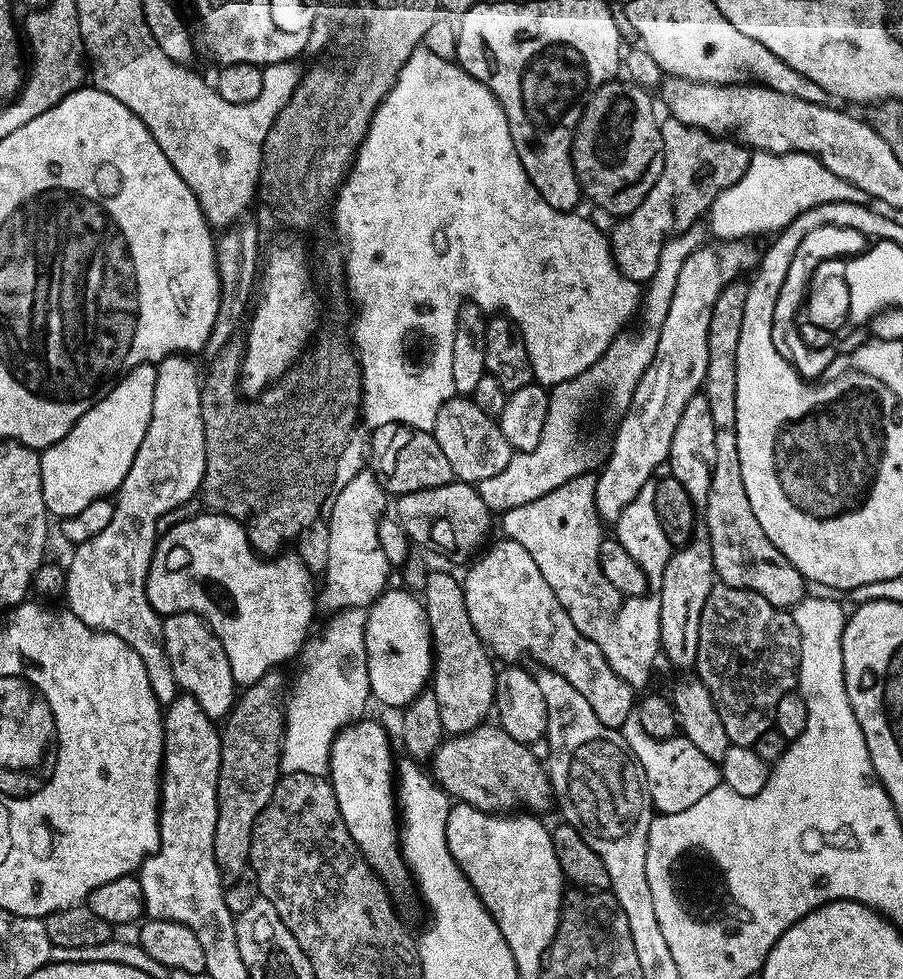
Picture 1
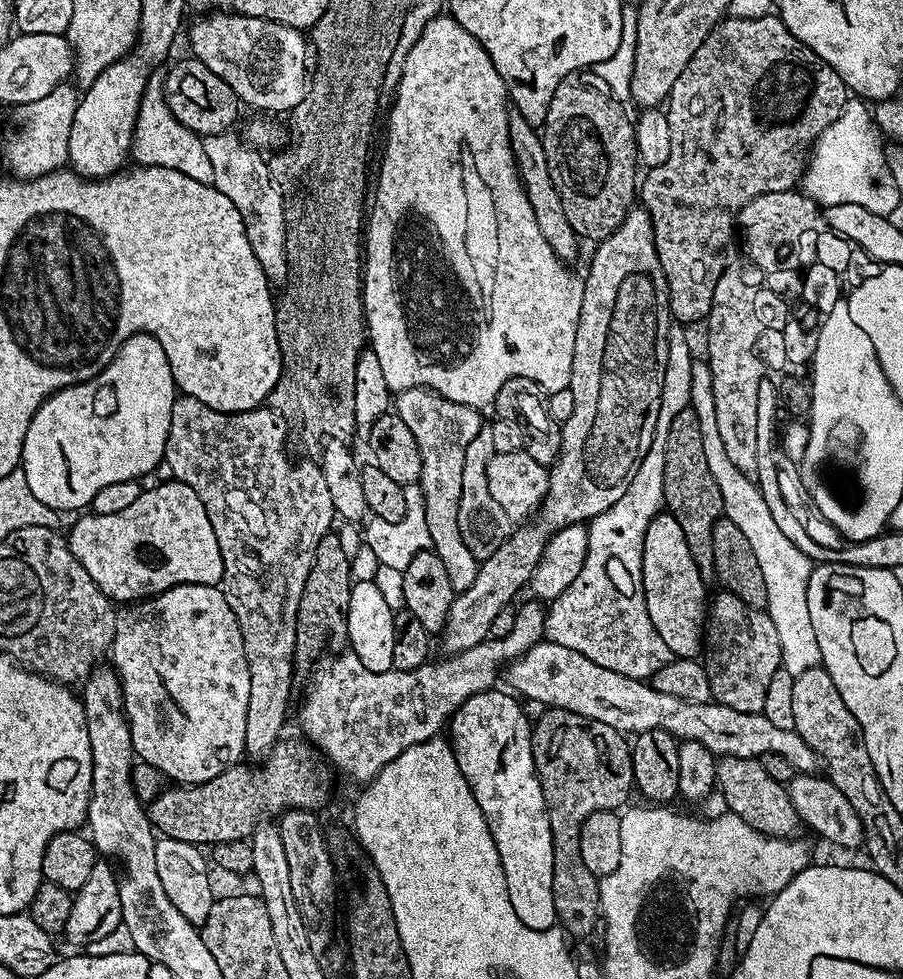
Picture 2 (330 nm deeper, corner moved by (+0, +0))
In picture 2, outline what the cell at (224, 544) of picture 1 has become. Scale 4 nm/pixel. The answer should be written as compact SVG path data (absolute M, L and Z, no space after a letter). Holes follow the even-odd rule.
M172 479L145 487L139 498L119 514L84 514L80 521L66 532L66 539L74 558L82 562L86 574L94 578L98 590L113 602L139 602L159 592L170 590L179 584L215 584L224 579L222 550L218 550L218 538L214 538L214 526L206 514L206 506L190 486Z

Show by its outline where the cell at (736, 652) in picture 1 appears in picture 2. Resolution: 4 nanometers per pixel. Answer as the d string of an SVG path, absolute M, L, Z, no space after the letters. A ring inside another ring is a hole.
M727 590L715 598L708 608L702 660L708 670L712 700L734 710L763 713L772 679L782 668L778 631L765 609L746 605Z

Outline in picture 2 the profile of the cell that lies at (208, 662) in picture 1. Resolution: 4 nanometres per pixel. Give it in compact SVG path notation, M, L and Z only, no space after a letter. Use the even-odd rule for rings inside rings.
M179 584L165 592L159 592L157 596L150 596L146 600L129 603L127 606L121 607L116 613L116 629L114 630L114 638L110 649L110 664L116 670L116 677L120 680L122 686L122 698L124 699L124 716L128 720L128 729L130 730L130 738L132 739L132 750L137 757L140 756L152 768L157 768L164 776L169 776L169 781L175 782L180 786L190 784L201 784L202 782L210 782L210 778L218 778L218 774L222 774L222 770L231 768L233 764L241 763L244 756L244 743L246 742L246 702L250 702L250 670L246 662L246 650L242 642L242 630L238 626L238 618L234 618L234 610L230 610L230 602L226 602L223 591L215 584Z

